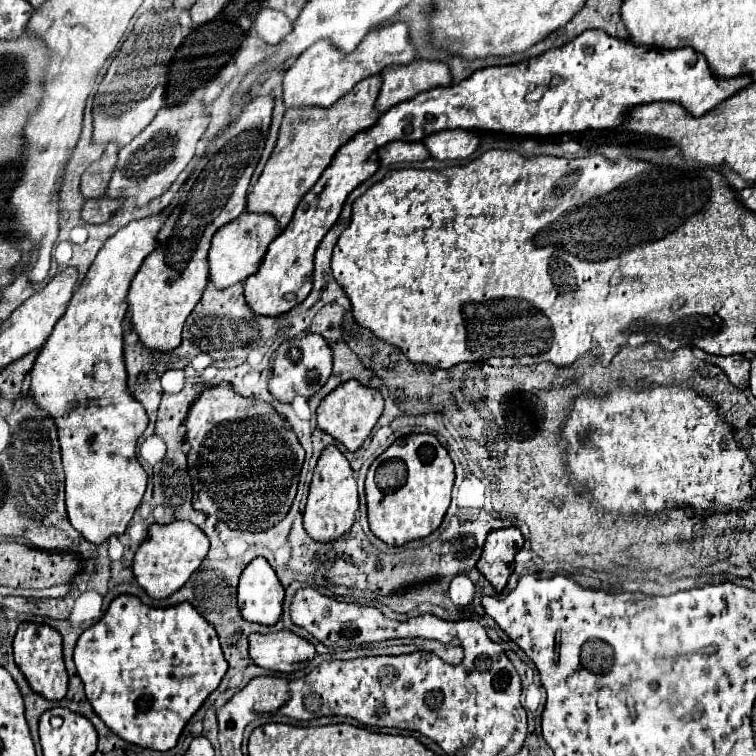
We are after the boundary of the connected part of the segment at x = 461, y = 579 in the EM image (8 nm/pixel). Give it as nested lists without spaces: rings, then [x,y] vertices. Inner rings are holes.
[[[459,575],[459,577],[455,577],[455,579],[451,581],[449,597],[451,597],[451,601],[453,601],[455,605],[467,607],[467,603],[471,603],[473,595],[475,595],[475,593],[473,593],[473,587],[471,587],[471,589],[467,587],[467,577],[465,577],[465,575]]]

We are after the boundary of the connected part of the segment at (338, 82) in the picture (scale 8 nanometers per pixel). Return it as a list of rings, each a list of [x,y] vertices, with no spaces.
[[[405,23],[389,25],[381,31],[371,31],[361,43],[359,49],[351,55],[339,53],[331,43],[319,41],[311,45],[297,61],[285,71],[283,79],[283,103],[291,107],[331,107],[345,93],[349,93],[361,79],[381,73],[385,67],[411,63],[415,59],[415,49],[409,43]]]

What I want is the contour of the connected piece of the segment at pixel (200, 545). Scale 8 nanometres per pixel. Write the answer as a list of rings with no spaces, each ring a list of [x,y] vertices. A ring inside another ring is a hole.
[[[175,521],[169,525],[155,523],[149,527],[147,539],[135,553],[133,575],[149,597],[165,599],[173,595],[191,577],[191,573],[205,559],[207,551],[209,551],[207,535],[197,525],[191,525],[191,521]]]

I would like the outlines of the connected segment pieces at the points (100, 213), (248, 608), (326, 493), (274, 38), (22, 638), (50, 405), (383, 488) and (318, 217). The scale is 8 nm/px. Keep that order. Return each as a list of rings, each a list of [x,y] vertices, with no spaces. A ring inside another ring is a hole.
[[[99,197],[99,199],[89,199],[83,203],[81,209],[81,219],[87,223],[105,223],[119,207],[123,199],[109,199],[109,197]]]
[[[253,559],[239,577],[237,605],[241,617],[251,623],[275,625],[283,609],[283,587],[267,563],[267,559]]]
[[[329,445],[321,453],[313,479],[311,479],[309,497],[307,497],[307,505],[303,511],[303,527],[307,535],[319,543],[335,541],[353,527],[357,519],[357,511],[359,511],[359,499],[357,499],[357,485],[355,485],[353,469],[349,461],[345,459],[345,455],[335,445]]]
[[[263,7],[257,13],[251,27],[251,35],[261,37],[269,45],[275,45],[277,41],[281,41],[289,31],[291,31],[291,21],[281,11],[275,11],[269,7]]]
[[[21,623],[13,641],[17,667],[25,673],[31,689],[49,701],[59,701],[67,693],[67,671],[61,651],[61,635],[45,623]]]
[[[169,207],[149,217],[131,221],[105,241],[85,279],[73,293],[65,315],[57,321],[51,337],[41,347],[29,371],[29,395],[35,405],[39,405],[55,421],[57,427],[65,471],[65,503],[69,521],[91,543],[103,543],[111,535],[123,533],[147,487],[147,473],[137,459],[137,441],[147,429],[147,413],[127,391],[127,371],[123,363],[123,319],[127,313],[125,295],[131,279],[135,277],[141,261],[155,249],[157,233],[167,215]]]
[[[415,433],[397,439],[387,451],[383,451],[369,467],[365,493],[367,493],[367,509],[369,509],[369,527],[387,545],[405,545],[413,539],[423,539],[431,535],[443,521],[449,503],[451,503],[451,487],[453,487],[453,461],[447,455],[445,447],[431,433]]]
[[[587,31],[575,37],[575,41],[551,49],[541,57],[517,65],[485,67],[457,85],[419,93],[383,113],[371,129],[355,135],[353,141],[339,149],[315,187],[301,199],[291,223],[271,241],[257,273],[247,277],[245,301],[257,315],[279,317],[307,299],[311,291],[313,255],[319,241],[337,221],[347,195],[377,171],[377,149],[391,141],[421,141],[425,135],[457,127],[517,135],[601,131],[617,127],[617,119],[623,119],[633,105],[655,101],[681,103],[689,115],[701,117],[745,89],[751,81],[749,75],[717,79],[701,59],[701,53],[691,47],[635,47],[603,31]],[[537,87],[543,89],[541,99],[527,101],[527,95]]]

